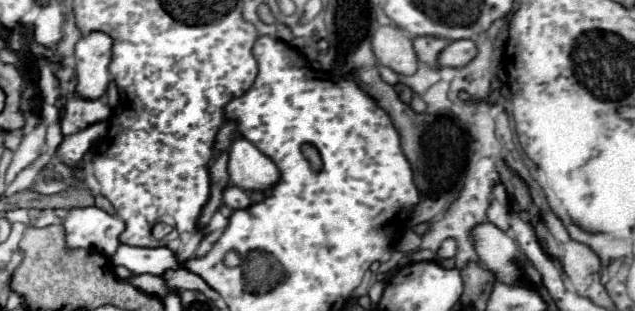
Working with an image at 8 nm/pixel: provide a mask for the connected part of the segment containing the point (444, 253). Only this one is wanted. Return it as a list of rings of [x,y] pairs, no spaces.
[[[445,239],[445,241],[441,243],[441,247],[439,247],[439,251],[435,253],[435,261],[441,263],[441,261],[445,261],[445,259],[453,259],[453,257],[455,257],[455,251],[457,251],[455,241],[453,241],[453,239]]]

